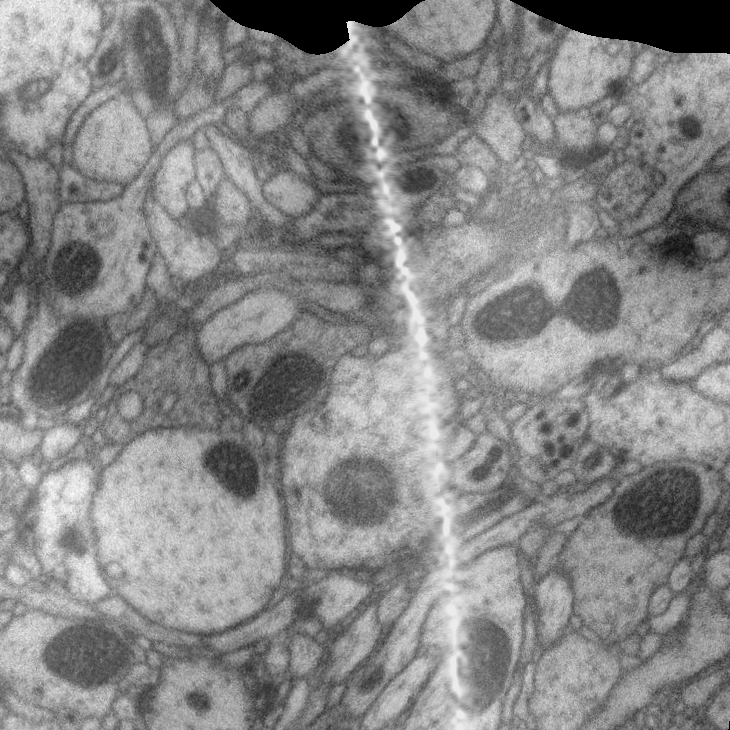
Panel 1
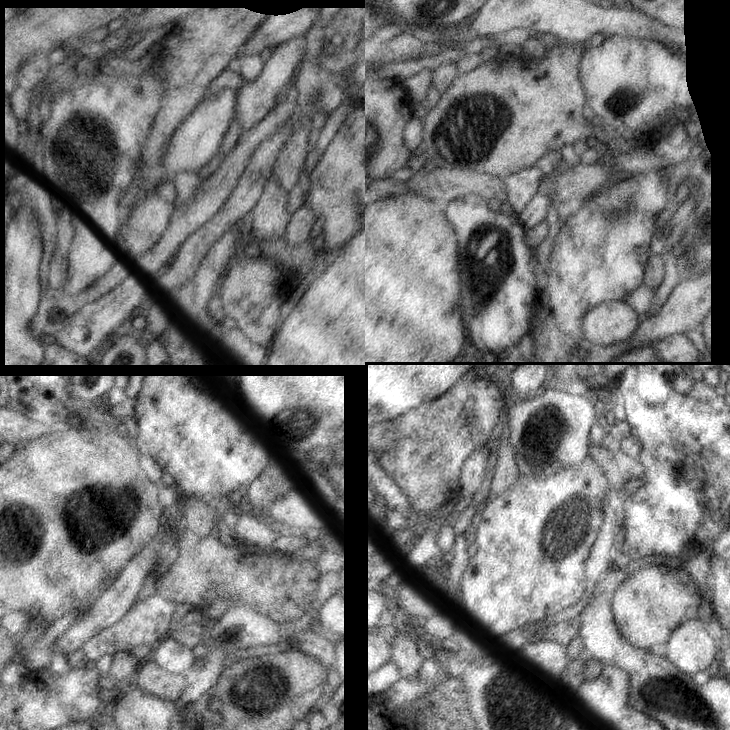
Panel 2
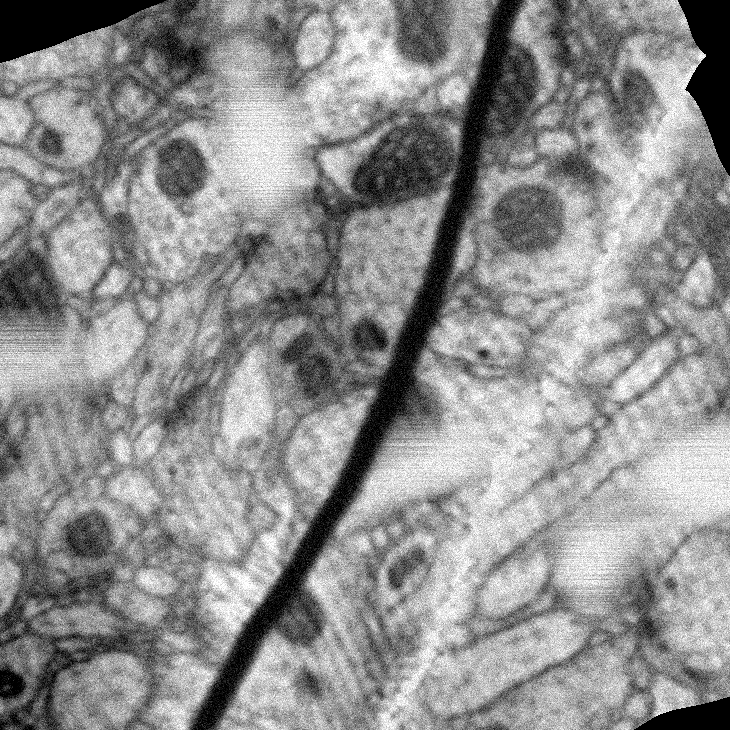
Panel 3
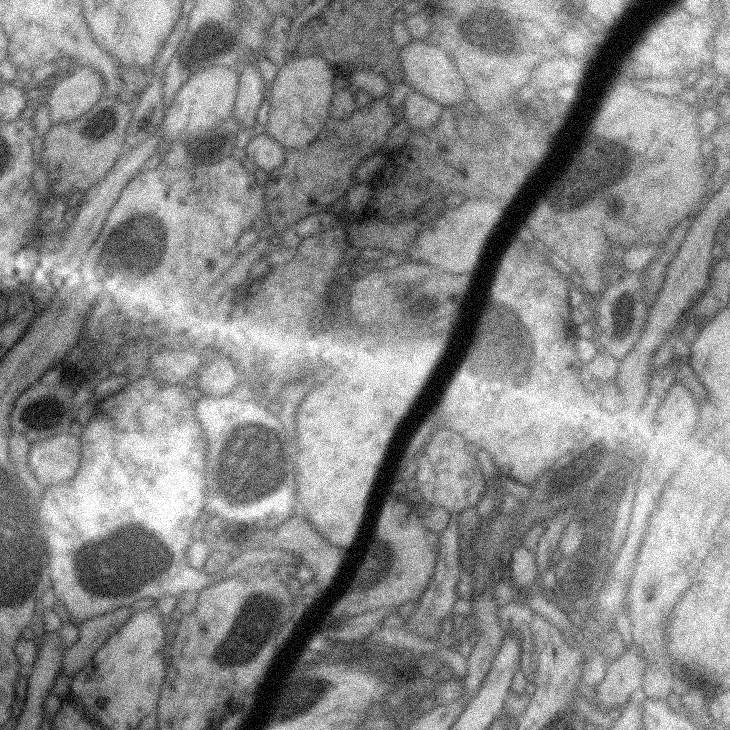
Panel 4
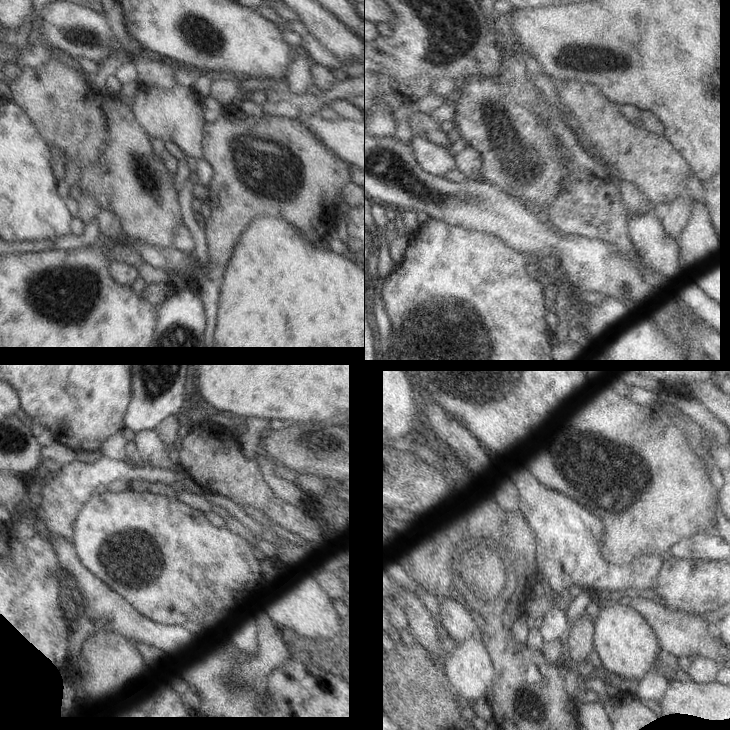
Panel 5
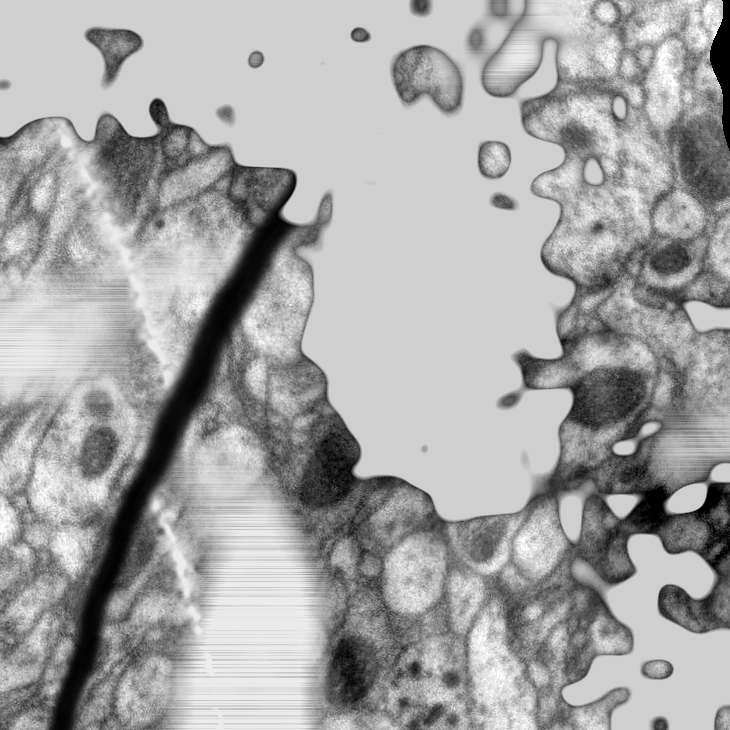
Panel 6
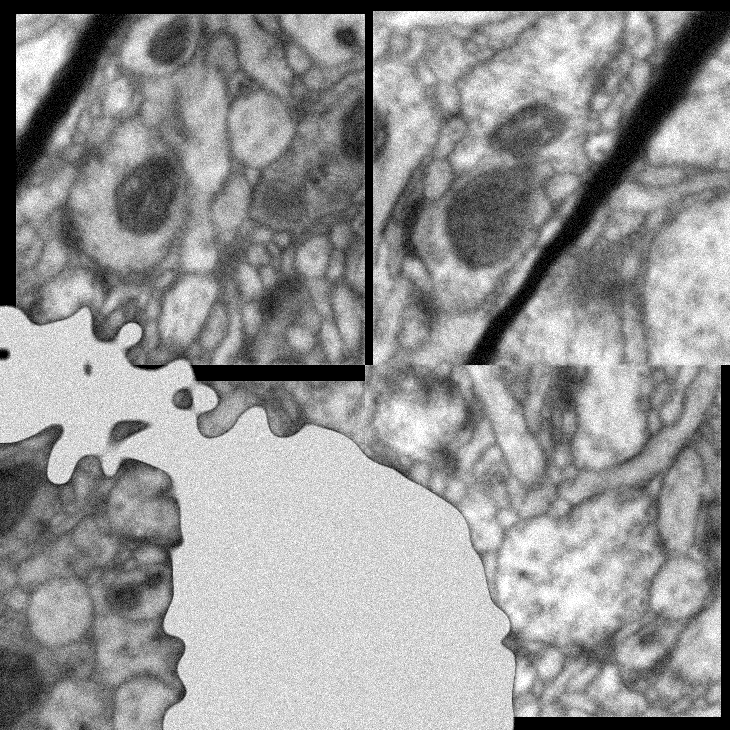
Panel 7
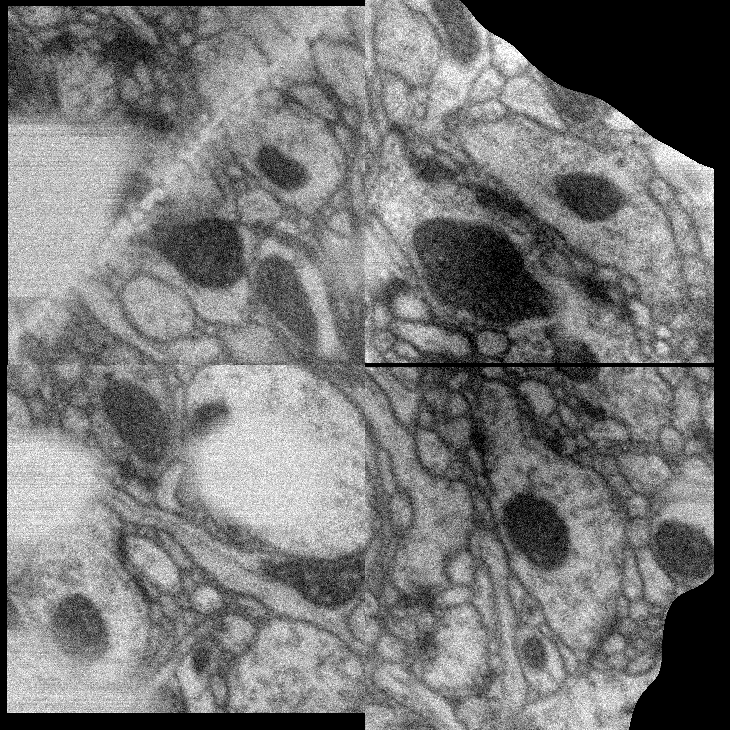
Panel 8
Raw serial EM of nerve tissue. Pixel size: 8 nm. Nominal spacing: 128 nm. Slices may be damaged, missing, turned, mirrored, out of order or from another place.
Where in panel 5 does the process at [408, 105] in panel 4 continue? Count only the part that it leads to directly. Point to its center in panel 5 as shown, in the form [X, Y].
[455, 621]

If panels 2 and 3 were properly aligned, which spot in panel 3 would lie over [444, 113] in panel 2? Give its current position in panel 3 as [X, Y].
[529, 114]

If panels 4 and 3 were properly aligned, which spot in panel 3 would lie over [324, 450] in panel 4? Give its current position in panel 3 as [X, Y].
[405, 231]

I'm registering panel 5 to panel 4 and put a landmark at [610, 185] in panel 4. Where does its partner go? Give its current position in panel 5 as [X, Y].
[627, 450]

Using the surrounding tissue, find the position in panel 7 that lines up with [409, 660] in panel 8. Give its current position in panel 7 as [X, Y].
[464, 481]

